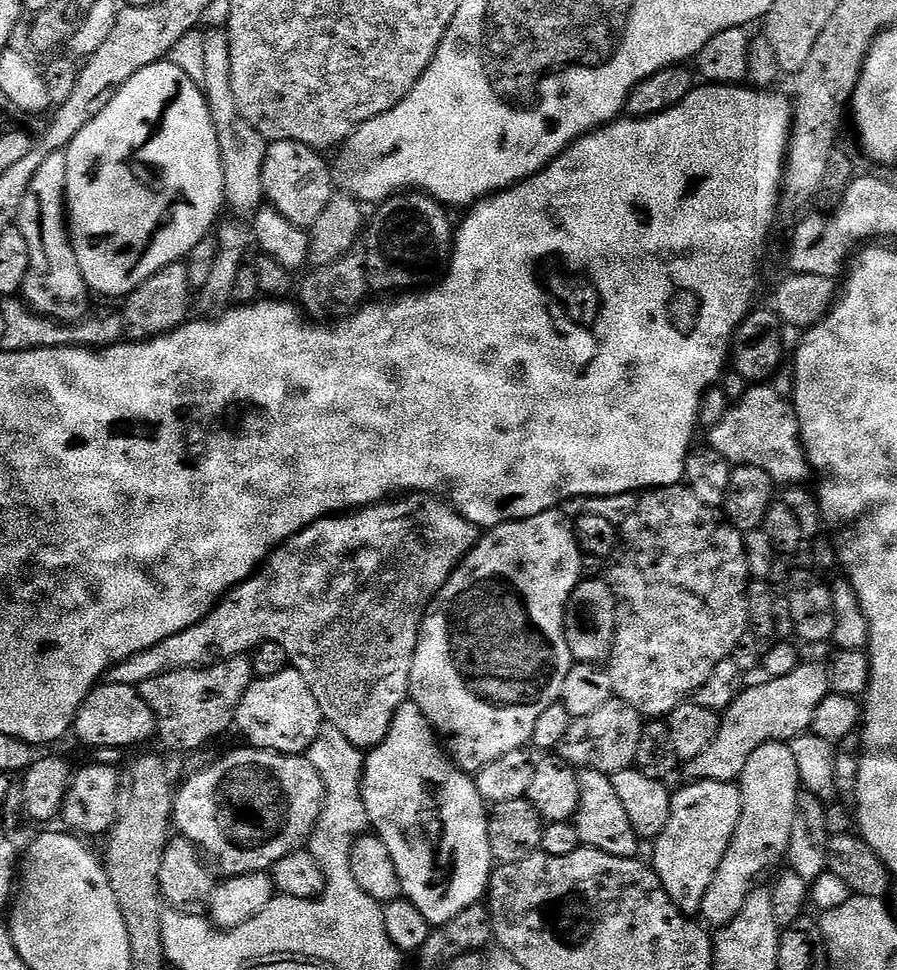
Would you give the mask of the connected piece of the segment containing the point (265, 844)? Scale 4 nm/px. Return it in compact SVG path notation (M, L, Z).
M243 746L237 752L232 752L229 756L218 761L217 764L212 764L209 768L204 768L201 772L196 772L184 785L179 785L178 791L174 796L174 828L179 835L187 838L190 843L196 845L197 848L203 850L209 857L210 855L216 859L215 867L225 873L225 877L245 876L251 872L268 872L282 858L286 858L286 854L303 849L304 844L308 840L308 835L312 831L317 831L320 823L320 815L324 809L324 783L318 774L318 770L312 765L303 755L284 756L280 752L264 752L261 748L253 748L251 746Z

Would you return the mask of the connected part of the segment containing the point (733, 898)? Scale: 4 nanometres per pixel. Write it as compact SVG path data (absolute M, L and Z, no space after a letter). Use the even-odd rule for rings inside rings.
M771 740L758 746L758 750L750 754L750 762L746 762L746 770L742 770L738 783L742 798L740 820L699 910L699 915L704 916L703 923L716 930L738 918L753 887L763 881L760 879L779 860L781 863L787 857L794 810L802 791L791 743Z

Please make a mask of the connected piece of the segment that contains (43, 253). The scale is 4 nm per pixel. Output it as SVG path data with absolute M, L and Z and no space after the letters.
M55 152L38 166L30 190L20 207L18 227L26 234L26 246L30 246L30 270L22 289L22 299L33 312L61 324L75 324L89 315L90 289L82 270L78 270L78 258L74 254L72 238L66 219L66 162L68 152Z

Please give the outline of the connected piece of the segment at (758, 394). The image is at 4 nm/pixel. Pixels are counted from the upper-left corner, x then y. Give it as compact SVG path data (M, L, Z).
M767 383L758 384L752 387L749 387L747 394L741 398L741 400L735 401L729 407L726 418L722 418L722 422L718 422L718 426L707 429L706 440L707 447L718 450L718 454L722 454L722 458L726 458L734 466L739 466L741 464L753 464L758 466L762 470L766 470L766 474L770 474L770 478L776 481L777 485L780 486L791 486L791 485L803 485L805 483L807 476L810 476L810 465L808 462L808 455L804 453L804 443L800 440L800 419L796 417L796 409L794 407L793 401L791 399L780 396L779 393L775 391L772 386L769 386Z

